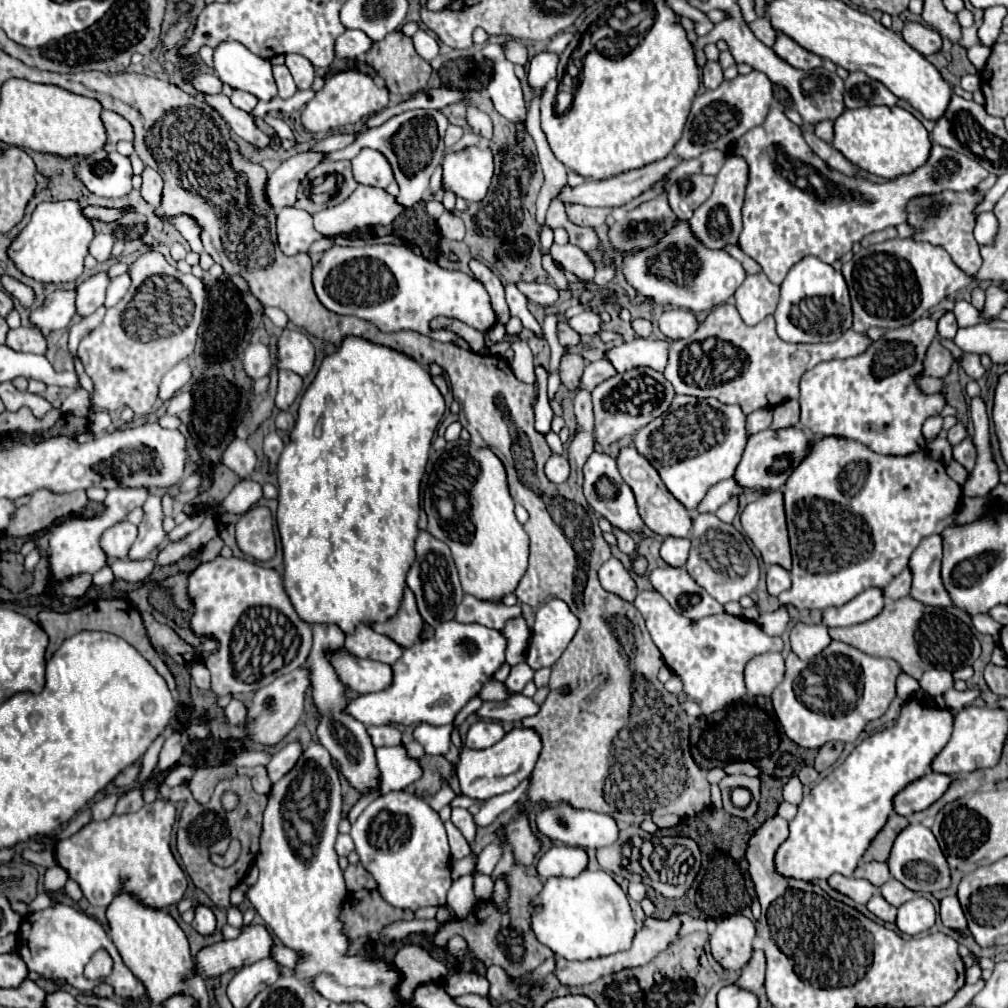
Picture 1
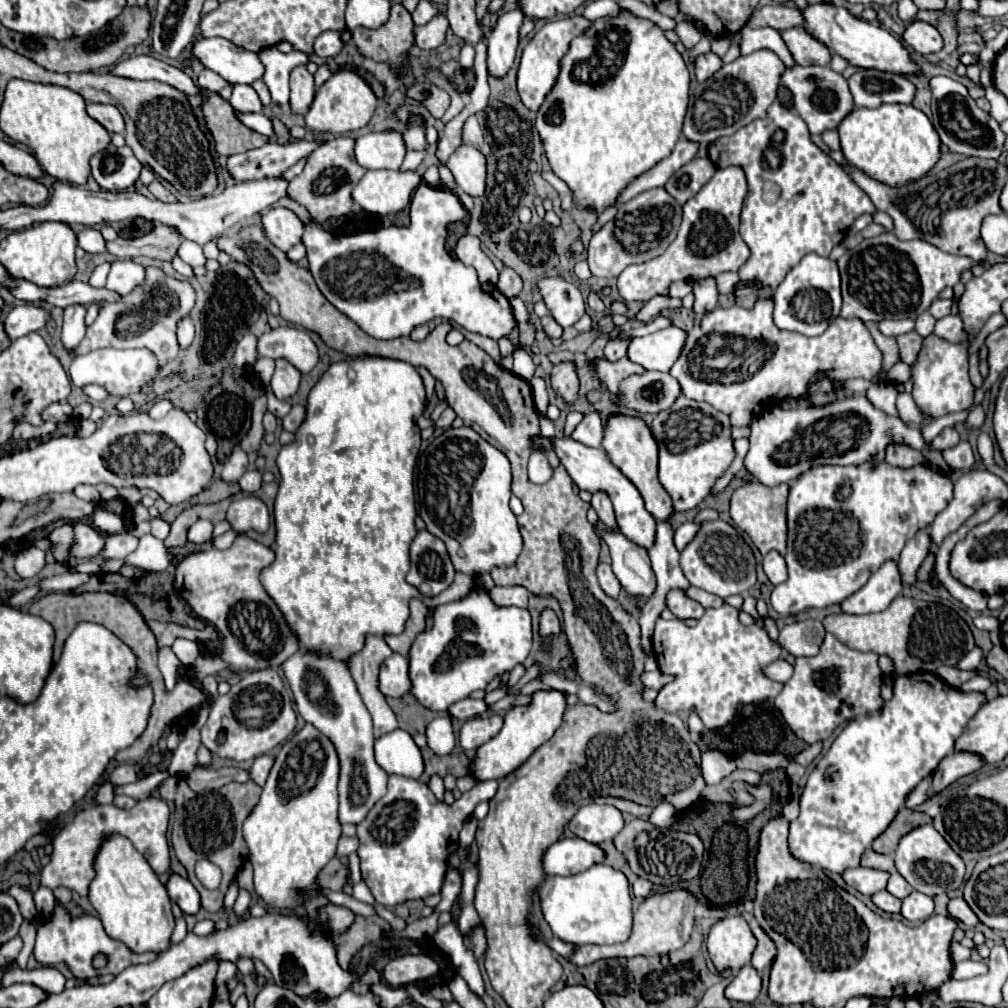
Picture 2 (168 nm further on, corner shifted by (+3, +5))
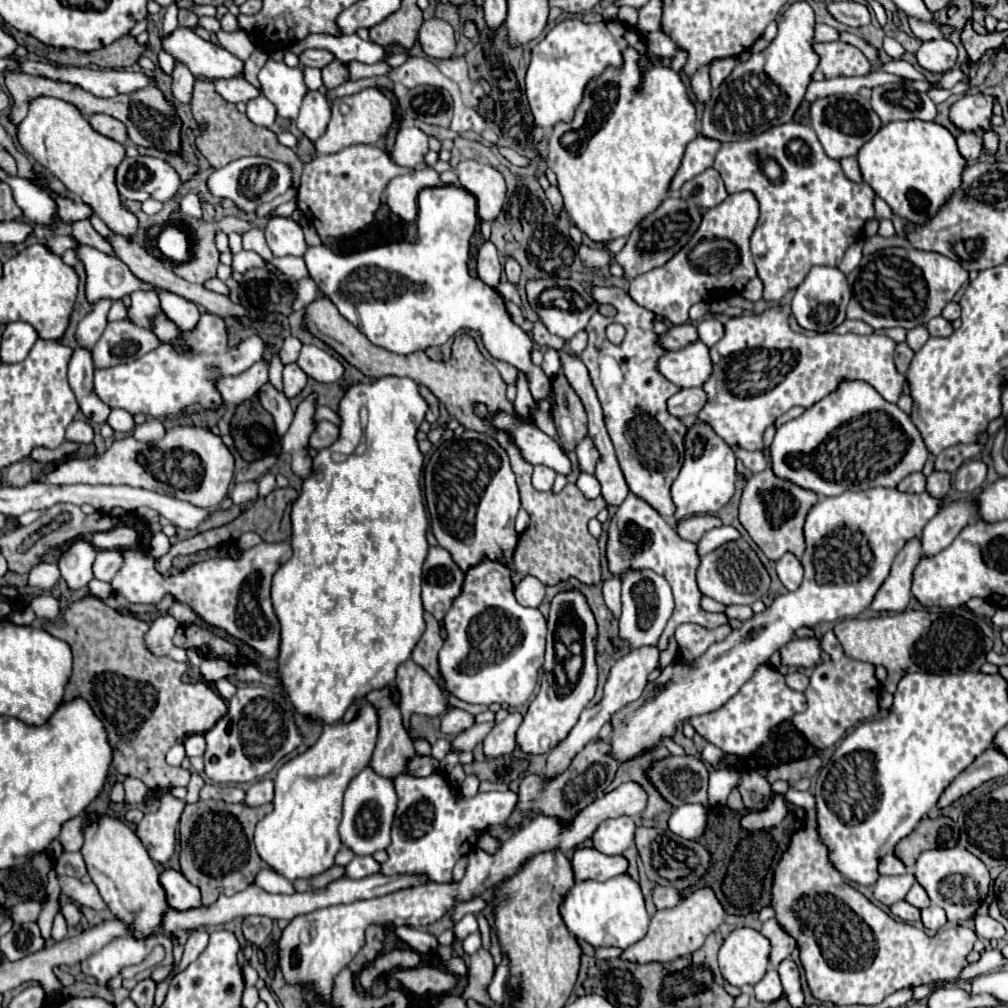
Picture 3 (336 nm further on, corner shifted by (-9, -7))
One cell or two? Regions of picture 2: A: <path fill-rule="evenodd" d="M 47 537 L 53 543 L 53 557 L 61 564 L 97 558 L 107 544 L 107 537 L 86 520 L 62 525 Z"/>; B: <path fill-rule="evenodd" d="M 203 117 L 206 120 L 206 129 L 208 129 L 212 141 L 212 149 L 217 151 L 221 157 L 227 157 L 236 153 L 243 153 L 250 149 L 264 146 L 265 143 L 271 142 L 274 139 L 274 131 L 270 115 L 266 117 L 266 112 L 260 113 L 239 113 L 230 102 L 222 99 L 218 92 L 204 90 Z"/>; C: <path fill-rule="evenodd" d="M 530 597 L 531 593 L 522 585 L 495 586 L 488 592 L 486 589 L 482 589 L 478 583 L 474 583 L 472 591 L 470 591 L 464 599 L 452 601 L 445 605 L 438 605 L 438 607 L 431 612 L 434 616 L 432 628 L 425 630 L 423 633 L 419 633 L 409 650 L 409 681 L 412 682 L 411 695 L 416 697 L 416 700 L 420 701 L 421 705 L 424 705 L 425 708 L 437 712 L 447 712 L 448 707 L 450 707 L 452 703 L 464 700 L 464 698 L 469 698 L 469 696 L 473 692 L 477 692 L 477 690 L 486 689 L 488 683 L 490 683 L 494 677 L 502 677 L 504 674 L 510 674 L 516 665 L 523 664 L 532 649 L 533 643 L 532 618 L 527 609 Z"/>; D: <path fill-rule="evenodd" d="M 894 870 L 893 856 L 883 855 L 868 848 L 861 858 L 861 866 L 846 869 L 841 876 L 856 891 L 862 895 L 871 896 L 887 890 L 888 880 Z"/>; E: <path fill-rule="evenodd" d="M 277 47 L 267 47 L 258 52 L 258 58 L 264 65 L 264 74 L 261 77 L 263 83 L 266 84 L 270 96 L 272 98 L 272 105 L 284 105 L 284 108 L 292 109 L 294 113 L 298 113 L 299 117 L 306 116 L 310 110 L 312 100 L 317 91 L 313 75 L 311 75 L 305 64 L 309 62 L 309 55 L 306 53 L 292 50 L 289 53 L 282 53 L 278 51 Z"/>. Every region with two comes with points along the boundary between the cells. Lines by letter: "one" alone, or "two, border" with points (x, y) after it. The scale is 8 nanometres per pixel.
A: two, border (71, 523), (72, 539), (67, 552), (72, 560)
B: two, border (237, 112), (236, 115), (249, 128), (272, 139)
C: two, border (489, 592), (488, 594), (498, 604), (513, 604), (526, 608)
D: two, border (860, 866), (868, 866), (890, 872)
E: two, border (304, 65), (298, 65), (289, 74), (287, 107)

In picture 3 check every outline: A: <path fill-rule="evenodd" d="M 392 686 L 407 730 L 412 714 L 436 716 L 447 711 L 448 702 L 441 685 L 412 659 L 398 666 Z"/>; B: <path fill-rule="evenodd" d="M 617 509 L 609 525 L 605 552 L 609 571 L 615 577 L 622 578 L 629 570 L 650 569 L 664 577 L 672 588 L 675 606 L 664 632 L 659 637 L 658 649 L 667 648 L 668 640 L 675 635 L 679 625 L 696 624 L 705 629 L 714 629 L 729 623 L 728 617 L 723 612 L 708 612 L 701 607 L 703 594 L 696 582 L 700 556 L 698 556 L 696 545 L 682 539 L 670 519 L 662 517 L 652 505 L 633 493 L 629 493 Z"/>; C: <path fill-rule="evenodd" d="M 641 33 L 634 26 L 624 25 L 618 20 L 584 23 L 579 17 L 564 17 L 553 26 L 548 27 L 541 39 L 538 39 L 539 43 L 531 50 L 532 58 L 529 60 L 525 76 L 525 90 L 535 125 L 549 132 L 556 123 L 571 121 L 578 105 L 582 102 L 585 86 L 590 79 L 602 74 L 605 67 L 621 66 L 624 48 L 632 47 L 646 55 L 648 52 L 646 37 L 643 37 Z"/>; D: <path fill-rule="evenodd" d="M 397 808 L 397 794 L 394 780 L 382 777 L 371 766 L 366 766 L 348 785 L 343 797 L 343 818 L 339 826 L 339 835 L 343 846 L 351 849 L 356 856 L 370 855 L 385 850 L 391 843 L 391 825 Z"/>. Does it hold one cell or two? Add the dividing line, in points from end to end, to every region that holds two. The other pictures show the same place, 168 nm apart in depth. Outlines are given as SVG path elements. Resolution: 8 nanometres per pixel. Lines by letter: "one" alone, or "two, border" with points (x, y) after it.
A: one
B: one
C: one
D: one

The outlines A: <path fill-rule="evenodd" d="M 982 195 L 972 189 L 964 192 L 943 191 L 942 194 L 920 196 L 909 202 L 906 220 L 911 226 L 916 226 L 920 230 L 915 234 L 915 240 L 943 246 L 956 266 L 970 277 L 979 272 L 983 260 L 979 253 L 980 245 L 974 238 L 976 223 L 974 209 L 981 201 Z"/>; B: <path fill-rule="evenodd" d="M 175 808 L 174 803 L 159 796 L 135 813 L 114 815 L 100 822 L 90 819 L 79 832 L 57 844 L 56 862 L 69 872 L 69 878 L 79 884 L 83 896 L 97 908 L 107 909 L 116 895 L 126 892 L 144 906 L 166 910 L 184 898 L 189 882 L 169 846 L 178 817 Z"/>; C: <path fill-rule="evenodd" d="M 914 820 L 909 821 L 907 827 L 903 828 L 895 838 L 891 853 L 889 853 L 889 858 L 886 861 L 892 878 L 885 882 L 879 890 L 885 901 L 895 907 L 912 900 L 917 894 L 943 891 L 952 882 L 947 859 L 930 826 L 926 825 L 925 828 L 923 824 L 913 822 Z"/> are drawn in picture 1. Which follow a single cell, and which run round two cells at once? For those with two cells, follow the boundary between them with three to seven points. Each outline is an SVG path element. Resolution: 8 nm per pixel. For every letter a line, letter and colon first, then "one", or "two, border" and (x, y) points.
A: one
B: one
C: two, border (892, 878), (898, 879), (916, 894)

